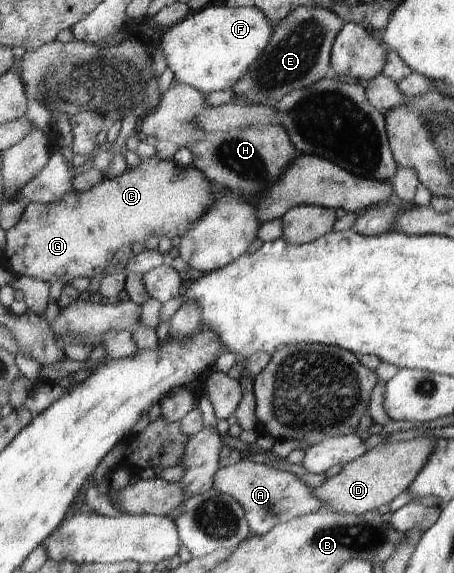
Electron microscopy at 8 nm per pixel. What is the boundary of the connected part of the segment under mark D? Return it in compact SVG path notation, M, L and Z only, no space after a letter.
M416 436L407 441L380 442L354 461L344 464L336 475L326 477L318 487L312 487L312 495L332 513L360 515L376 510L380 505L390 503L412 483L434 449L434 441L432 437Z

